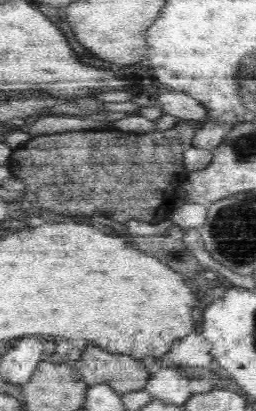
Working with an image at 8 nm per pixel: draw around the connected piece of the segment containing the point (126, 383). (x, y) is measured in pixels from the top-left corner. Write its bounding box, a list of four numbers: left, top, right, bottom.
[77,347,151,395]

